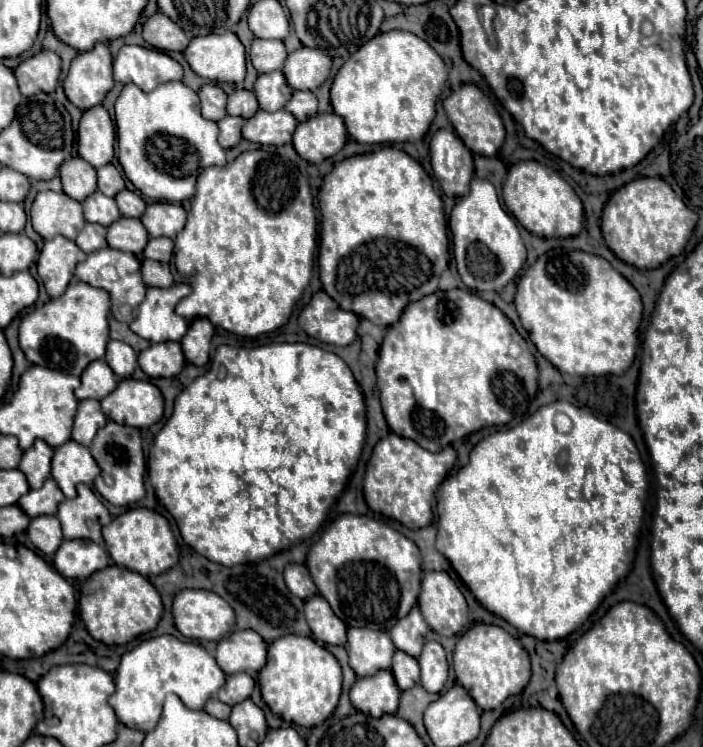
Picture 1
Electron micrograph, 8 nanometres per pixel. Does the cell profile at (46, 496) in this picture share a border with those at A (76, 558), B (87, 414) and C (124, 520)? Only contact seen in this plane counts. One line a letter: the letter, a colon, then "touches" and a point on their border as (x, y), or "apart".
A: apart
B: apart
C: apart

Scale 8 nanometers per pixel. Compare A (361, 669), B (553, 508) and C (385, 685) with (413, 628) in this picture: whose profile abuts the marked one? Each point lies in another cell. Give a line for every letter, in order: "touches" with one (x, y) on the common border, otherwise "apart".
A: touches (392, 642)
B: apart
C: apart

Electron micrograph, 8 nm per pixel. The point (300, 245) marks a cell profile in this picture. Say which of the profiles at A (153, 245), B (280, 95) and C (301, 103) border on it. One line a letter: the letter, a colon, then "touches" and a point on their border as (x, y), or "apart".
A: touches (172, 252)
B: apart
C: apart

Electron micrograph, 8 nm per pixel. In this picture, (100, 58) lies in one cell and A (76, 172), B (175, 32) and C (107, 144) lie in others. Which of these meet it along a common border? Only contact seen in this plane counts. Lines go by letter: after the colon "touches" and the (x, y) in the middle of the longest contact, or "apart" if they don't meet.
A: apart
B: apart
C: touches (92, 106)

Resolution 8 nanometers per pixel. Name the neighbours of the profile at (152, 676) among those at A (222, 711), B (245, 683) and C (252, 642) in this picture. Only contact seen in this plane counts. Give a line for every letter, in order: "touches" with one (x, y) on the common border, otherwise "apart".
A: touches (207, 701)
B: touches (221, 687)
C: touches (218, 664)

